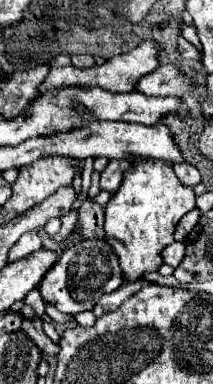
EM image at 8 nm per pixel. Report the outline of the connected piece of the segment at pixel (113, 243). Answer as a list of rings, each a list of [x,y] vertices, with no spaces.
[[[130,158],[134,166],[124,174],[122,186],[106,206],[106,242],[114,250],[124,282],[136,282],[146,272],[158,272],[164,264],[162,250],[174,242],[174,230],[180,218],[196,206],[192,188],[182,186],[172,166],[164,160]]]

